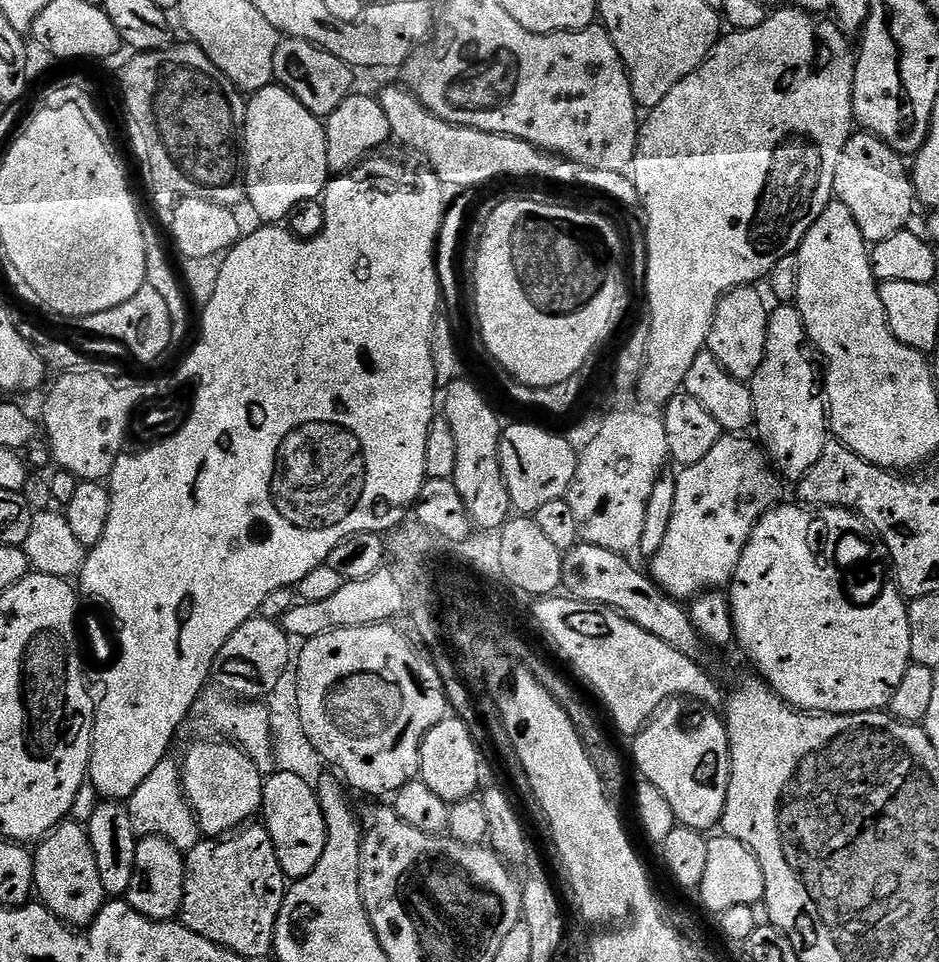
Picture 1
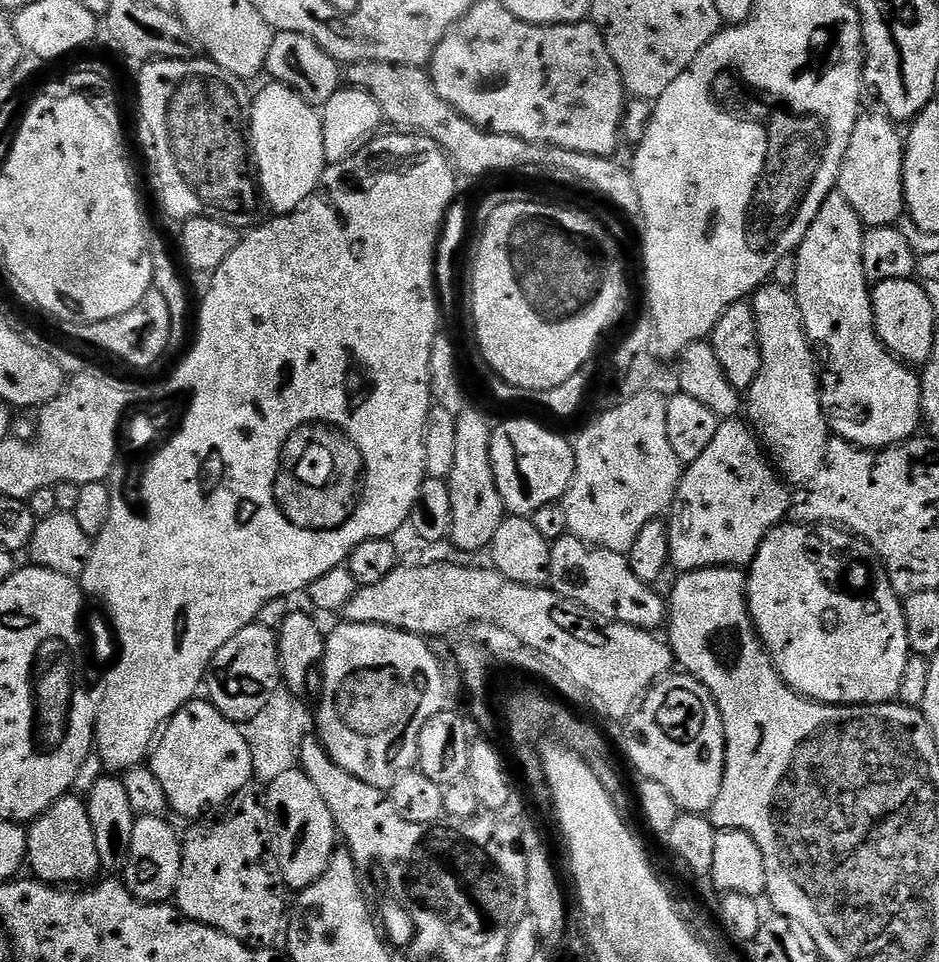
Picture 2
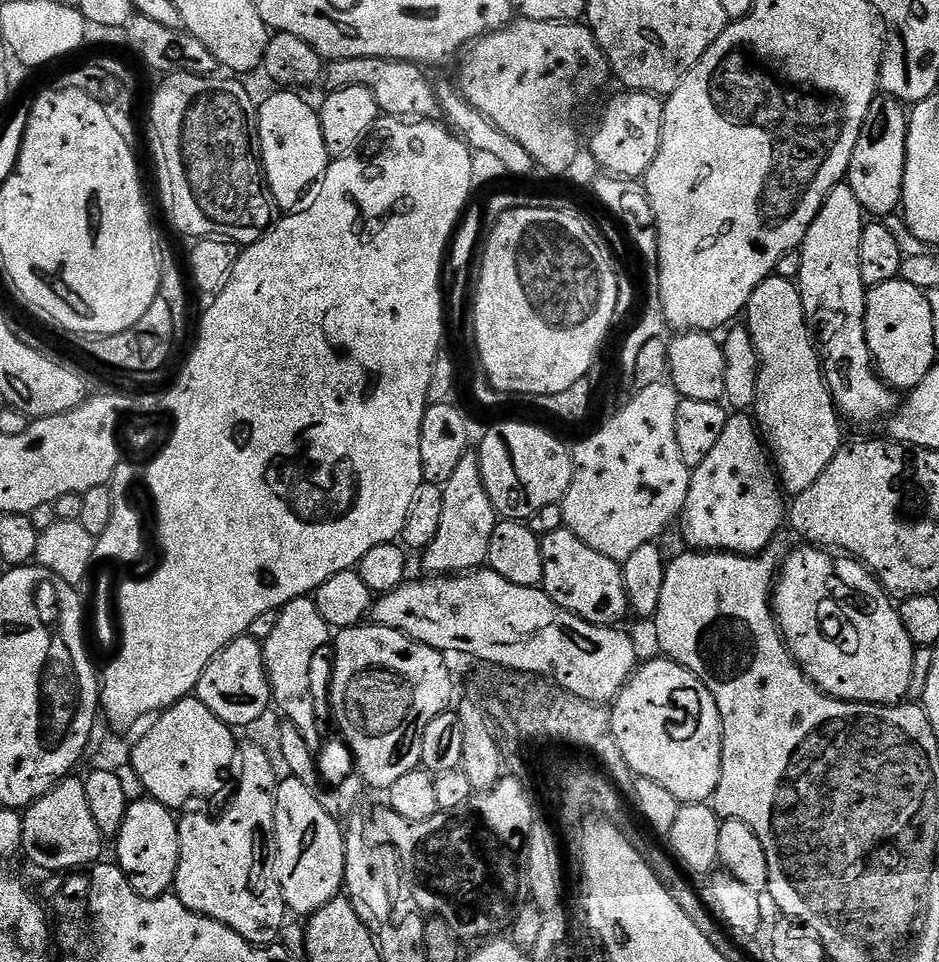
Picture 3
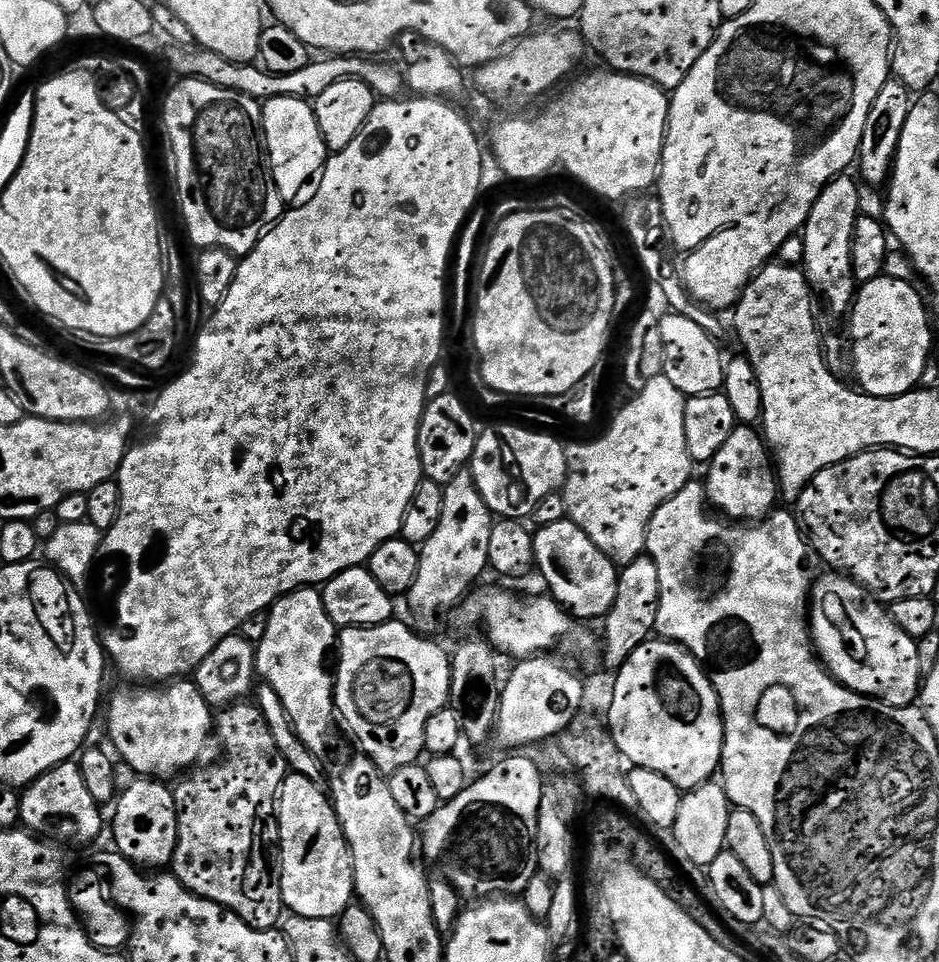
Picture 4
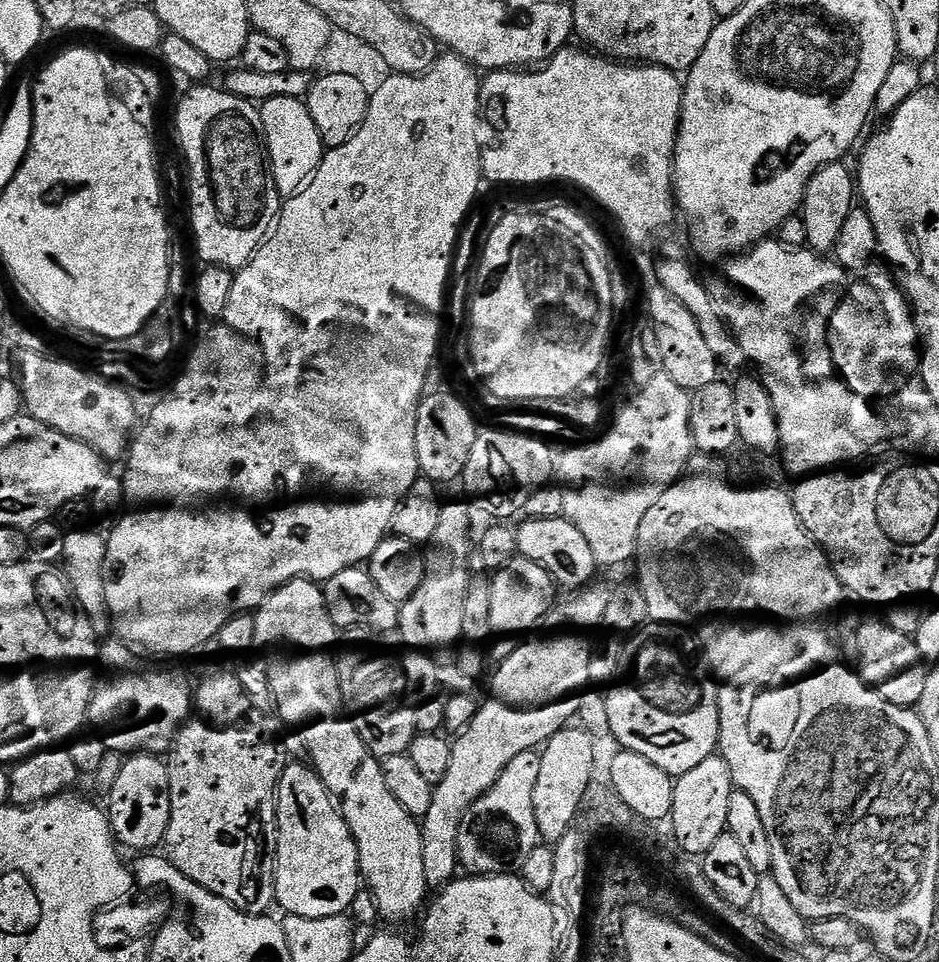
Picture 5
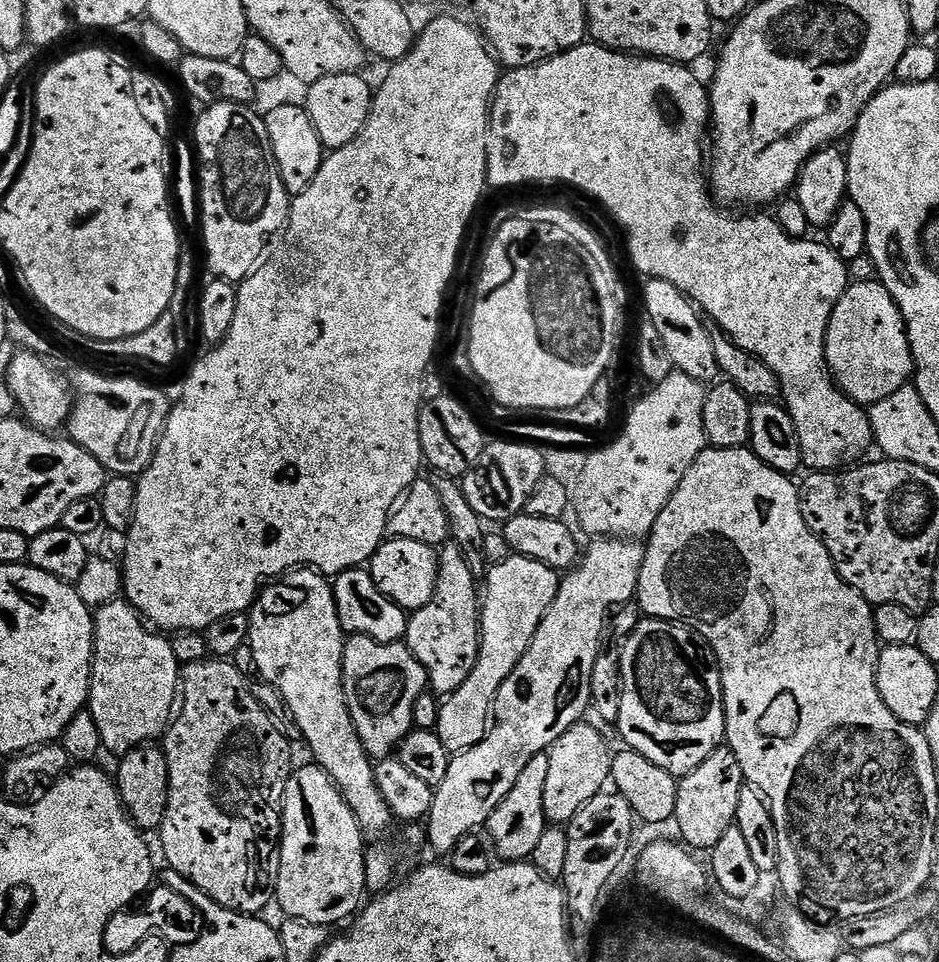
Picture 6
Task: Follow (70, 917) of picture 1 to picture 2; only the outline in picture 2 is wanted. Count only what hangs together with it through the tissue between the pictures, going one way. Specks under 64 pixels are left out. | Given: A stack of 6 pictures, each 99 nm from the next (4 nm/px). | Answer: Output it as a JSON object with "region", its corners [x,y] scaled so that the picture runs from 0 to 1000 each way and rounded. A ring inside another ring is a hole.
{"region":[[[81,825],[66,828],[55,841],[33,853],[29,866],[28,898],[31,903],[34,901],[33,910],[37,914],[56,921],[89,921],[108,910],[104,875],[100,875],[100,859],[96,854],[94,838]]]}

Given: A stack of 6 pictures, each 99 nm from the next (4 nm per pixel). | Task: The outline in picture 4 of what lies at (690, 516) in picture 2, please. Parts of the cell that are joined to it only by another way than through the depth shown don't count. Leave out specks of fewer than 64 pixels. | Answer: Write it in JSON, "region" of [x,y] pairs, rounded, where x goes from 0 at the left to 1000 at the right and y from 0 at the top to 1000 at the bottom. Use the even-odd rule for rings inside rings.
{"region":[[[786,443],[782,446],[769,468],[765,468],[752,483],[752,491],[754,499],[749,500],[750,515],[759,529],[768,528],[772,532],[770,535],[776,542],[808,543],[827,527],[829,496],[824,479],[813,452],[804,444]]]}

